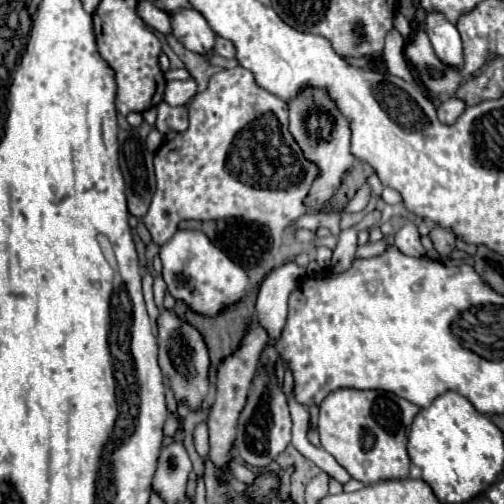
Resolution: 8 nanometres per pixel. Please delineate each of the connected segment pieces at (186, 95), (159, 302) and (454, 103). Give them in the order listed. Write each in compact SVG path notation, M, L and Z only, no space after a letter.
M195 79L189 81L169 81L165 89L165 97L169 105L185 105L193 95L197 93L197 83Z
M155 277L153 281L153 295L155 295L155 305L163 309L163 297L165 297L165 281L161 277Z
M447 99L439 105L437 115L441 123L455 123L455 119L465 111L465 105L459 99Z

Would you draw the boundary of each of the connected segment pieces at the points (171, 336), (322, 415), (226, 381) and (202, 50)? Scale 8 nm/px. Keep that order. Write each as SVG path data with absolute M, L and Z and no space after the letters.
M161 311L157 341L159 341L159 365L161 365L161 371L171 381L177 401L185 399L191 409L199 409L201 401L209 393L209 379L207 379L209 355L207 355L207 347L205 347L201 333L189 323L181 321L175 313Z
M337 389L331 391L319 405L319 437L323 449L327 449L341 467L349 471L353 479L365 485L401 479L409 475L407 435L409 427L419 413L419 407L407 399L387 391L361 391L361 389Z
M251 323L247 335L243 337L241 347L219 365L217 381L215 381L215 403L211 407L207 425L209 425L209 445L211 445L211 453L209 455L211 455L211 461L215 465L223 467L223 469L227 469L229 451L231 451L231 445L235 441L237 419L239 419L239 413L241 413L241 409L245 405L245 399L249 395L251 379L253 379L253 375L257 371L259 357L261 357L261 351L265 349L265 345L267 345L267 333L265 333L265 329L259 327L257 323Z
M177 9L171 17L171 25L173 25L173 35L189 51L203 55L205 59L211 59L215 33L211 31L201 13L191 9Z

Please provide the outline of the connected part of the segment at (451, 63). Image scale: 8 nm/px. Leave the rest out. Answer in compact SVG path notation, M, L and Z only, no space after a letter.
M427 13L425 31L441 63L455 69L463 67L463 45L455 25L451 25L441 13Z

